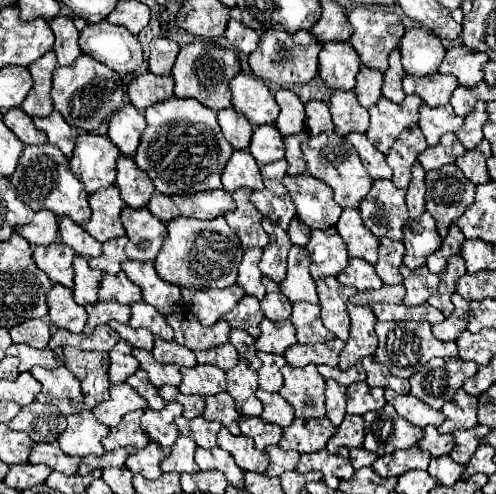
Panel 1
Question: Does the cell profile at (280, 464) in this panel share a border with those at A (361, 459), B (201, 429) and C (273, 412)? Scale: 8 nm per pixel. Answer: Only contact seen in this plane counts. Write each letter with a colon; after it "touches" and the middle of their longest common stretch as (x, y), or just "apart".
A: apart
B: apart
C: apart

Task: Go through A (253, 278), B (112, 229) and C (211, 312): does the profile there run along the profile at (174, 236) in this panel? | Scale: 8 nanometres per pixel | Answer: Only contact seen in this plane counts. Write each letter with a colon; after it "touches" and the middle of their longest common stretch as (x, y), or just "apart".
A: touches (238, 265)
B: apart
C: touches (207, 288)

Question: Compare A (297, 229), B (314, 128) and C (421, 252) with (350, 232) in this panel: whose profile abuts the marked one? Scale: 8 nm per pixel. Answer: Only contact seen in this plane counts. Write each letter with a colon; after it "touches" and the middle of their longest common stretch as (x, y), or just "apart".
A: apart
B: touches (350, 207)
C: apart

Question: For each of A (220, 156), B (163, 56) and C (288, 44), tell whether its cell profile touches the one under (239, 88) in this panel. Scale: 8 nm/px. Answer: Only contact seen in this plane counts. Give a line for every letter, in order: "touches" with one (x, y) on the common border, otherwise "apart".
A: apart
B: apart
C: touches (260, 77)

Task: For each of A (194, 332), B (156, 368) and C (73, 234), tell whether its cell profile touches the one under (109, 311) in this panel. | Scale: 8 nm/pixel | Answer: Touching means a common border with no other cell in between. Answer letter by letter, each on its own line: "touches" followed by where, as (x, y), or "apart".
A: apart
B: apart
C: apart

